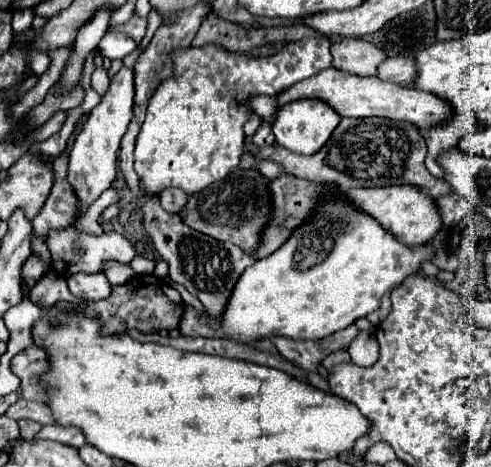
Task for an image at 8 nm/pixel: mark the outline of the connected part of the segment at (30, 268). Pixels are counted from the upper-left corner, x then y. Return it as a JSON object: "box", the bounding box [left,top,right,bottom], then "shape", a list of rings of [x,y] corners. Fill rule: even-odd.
{"box":[22,256,46,280],"shape":[[[30,256],[30,258],[24,262],[24,268],[22,268],[22,278],[24,278],[24,280],[30,280],[30,278],[38,280],[38,278],[42,278],[44,274],[46,274],[46,266],[44,266],[44,262],[42,262],[40,258]]]}

